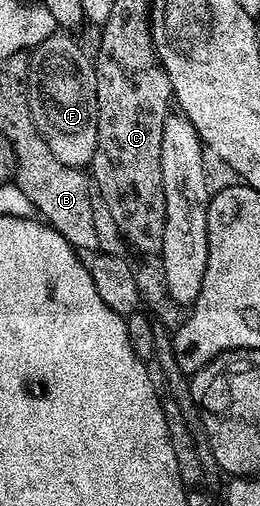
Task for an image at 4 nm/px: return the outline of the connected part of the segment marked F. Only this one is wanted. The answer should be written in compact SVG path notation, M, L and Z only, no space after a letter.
M57 34L46 38L37 48L31 49L28 61L28 101L34 126L42 134L50 154L71 168L87 169L94 158L98 146L98 82L96 66L91 55L88 56L71 40L71 35Z

